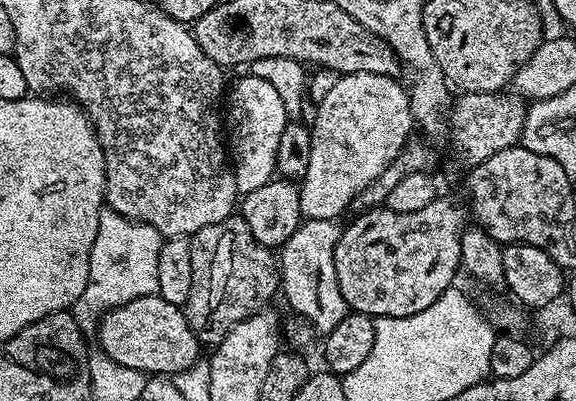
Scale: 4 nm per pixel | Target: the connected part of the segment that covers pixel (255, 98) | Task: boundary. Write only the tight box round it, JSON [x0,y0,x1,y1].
[223,74,290,193]

